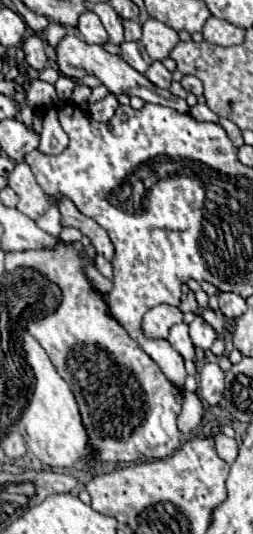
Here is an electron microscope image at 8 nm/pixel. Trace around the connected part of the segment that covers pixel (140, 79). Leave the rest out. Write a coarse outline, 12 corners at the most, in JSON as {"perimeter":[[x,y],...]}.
{"perimeter":[[67,34],[55,48],[67,78],[97,76],[111,94],[189,112],[121,56]]}

